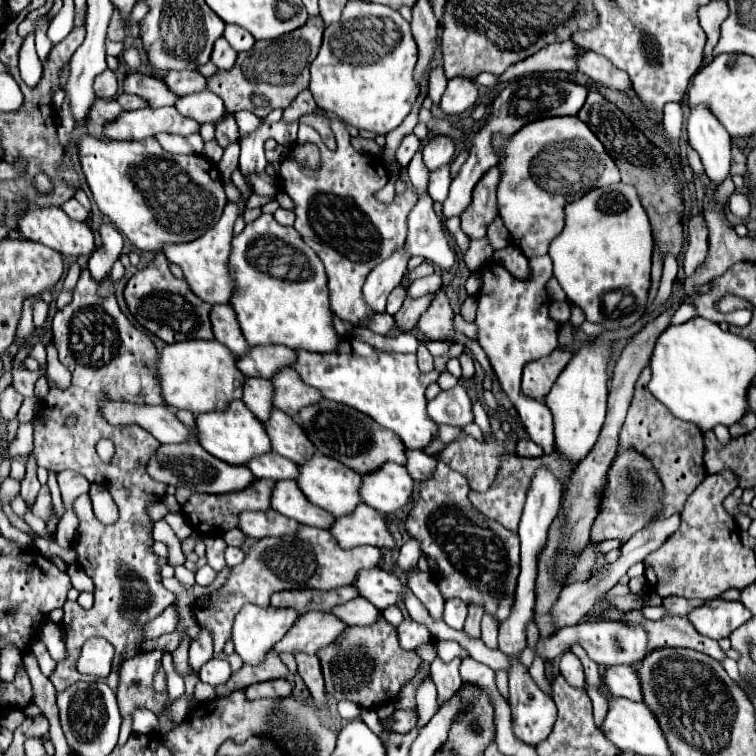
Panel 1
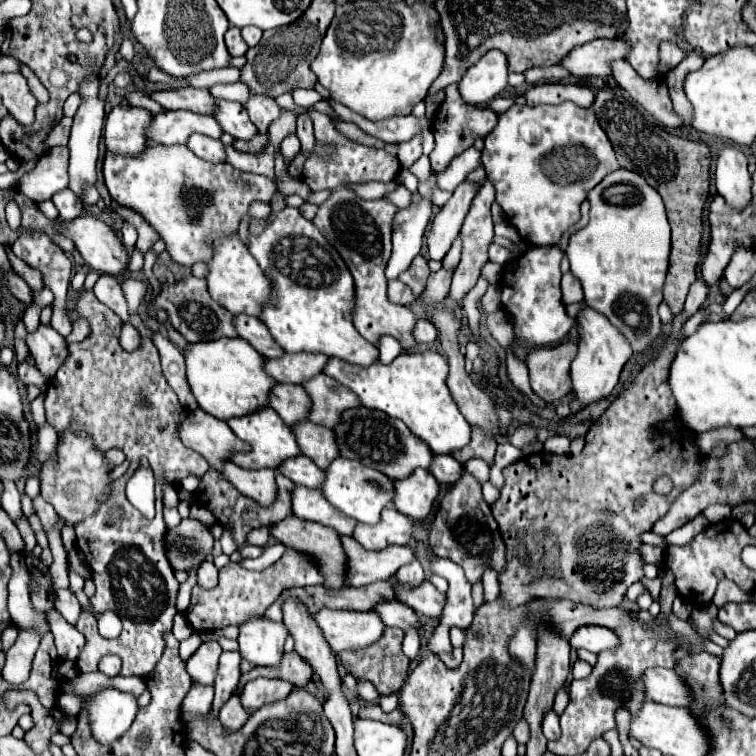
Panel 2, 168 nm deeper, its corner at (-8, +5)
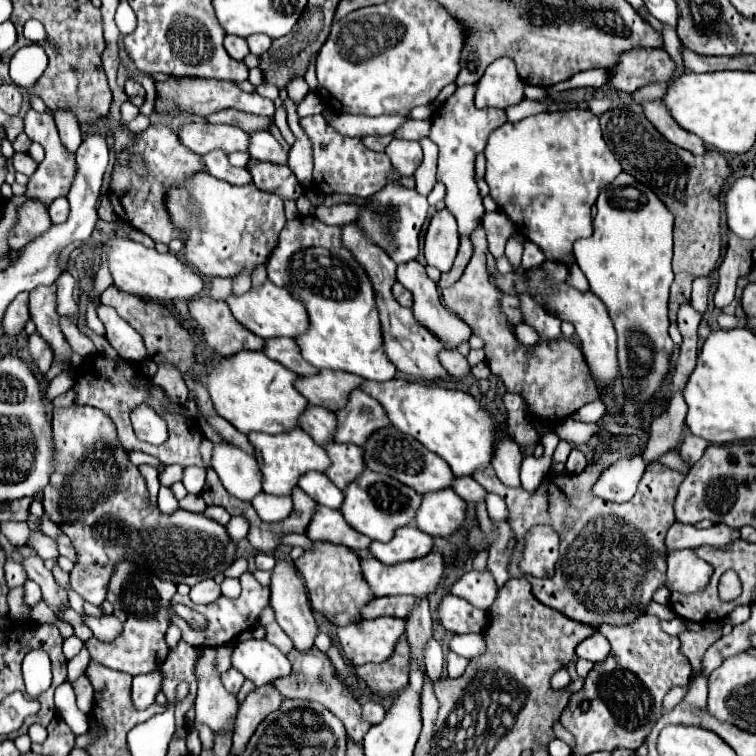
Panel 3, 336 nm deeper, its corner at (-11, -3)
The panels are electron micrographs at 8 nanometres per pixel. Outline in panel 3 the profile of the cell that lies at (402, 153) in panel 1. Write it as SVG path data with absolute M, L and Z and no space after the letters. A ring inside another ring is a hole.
M393 139L389 143L389 147L385 149L385 153L389 155L393 167L399 171L401 177L413 175L423 159L423 151L421 151L421 145L417 141Z

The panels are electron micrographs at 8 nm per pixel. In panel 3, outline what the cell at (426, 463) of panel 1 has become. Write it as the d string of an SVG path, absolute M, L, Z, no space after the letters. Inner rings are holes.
M461 475L461 477L453 477L453 485L451 489L461 497L465 499L467 503L477 503L481 499L485 499L487 491L469 475Z

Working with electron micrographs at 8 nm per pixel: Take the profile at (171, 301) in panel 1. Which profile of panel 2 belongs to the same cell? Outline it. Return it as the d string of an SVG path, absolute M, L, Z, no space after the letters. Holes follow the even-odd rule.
M184 277L180 283L172 287L162 287L162 293L154 299L154 309L164 309L168 313L170 323L190 341L190 343L200 343L200 341L216 341L222 337L236 337L234 329L234 315L218 305L210 295L208 295L208 285L206 279L198 277Z

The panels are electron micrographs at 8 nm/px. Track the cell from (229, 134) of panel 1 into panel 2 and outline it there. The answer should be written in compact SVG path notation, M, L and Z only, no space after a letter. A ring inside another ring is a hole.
M256 135L256 137L250 139L250 141L238 139L238 141L234 143L234 149L240 151L240 153L254 153L254 155L260 155L260 153L264 153L264 149L268 147L268 143L270 143L268 135Z

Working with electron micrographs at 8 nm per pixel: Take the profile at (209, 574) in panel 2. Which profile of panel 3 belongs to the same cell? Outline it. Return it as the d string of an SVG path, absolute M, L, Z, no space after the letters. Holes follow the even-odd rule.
M213 579L199 581L197 585L191 587L191 593L189 593L193 603L203 603L203 605L215 601L219 595L221 595L221 587Z

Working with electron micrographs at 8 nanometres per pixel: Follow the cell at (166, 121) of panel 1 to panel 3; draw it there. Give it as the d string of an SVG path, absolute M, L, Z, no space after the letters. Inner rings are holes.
M185 123L177 135L187 149L199 155L205 155L213 149L223 149L227 153L247 151L247 133L233 125Z

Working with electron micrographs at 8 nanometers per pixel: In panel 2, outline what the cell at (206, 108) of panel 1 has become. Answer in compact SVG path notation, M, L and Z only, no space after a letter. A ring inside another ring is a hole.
M218 99L216 119L220 121L222 129L226 133L234 135L236 139L252 139L258 133L256 127L250 123L250 117L248 117L246 109L240 103Z

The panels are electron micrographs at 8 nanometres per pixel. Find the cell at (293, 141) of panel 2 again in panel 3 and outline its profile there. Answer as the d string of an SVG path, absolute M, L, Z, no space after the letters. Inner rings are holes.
M285 107L277 109L277 113L273 115L273 121L275 121L275 125L279 127L283 139L285 139L289 145L293 145L293 143L295 143L295 137L293 137L293 133L291 133L289 125L287 125L287 113L285 113Z

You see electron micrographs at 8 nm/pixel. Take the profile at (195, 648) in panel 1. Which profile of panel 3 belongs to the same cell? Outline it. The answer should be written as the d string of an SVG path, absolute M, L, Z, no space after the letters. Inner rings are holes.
M205 647L203 655L195 663L195 677L199 683L197 701L195 701L195 713L197 713L195 719L199 723L209 725L213 733L223 731L229 719L239 709L235 695L227 693L219 679L215 659L217 659L217 649Z

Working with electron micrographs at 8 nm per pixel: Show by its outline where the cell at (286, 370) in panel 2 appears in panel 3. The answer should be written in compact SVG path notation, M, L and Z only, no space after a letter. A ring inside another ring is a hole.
M321 369L315 375L299 377L295 381L295 389L311 403L325 407L329 411L337 411L345 405L349 391L357 389L361 385L359 375L333 371L333 369Z

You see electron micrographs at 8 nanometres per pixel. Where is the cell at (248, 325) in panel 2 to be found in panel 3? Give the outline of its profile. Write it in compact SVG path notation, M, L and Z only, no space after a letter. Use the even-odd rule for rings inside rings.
M271 337L265 339L263 345L263 353L273 359L279 361L281 365L285 365L289 371L297 373L297 375L313 375L317 369L307 365L307 361L299 355L299 349L295 347L295 341L289 337Z

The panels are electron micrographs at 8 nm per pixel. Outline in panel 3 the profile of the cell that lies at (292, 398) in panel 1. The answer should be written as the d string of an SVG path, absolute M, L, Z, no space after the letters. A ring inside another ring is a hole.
M355 389L349 393L347 405L343 411L335 411L337 427L333 439L339 443L355 443L363 445L363 439L371 435L371 431L385 427L389 423L379 401L369 397L367 393Z

